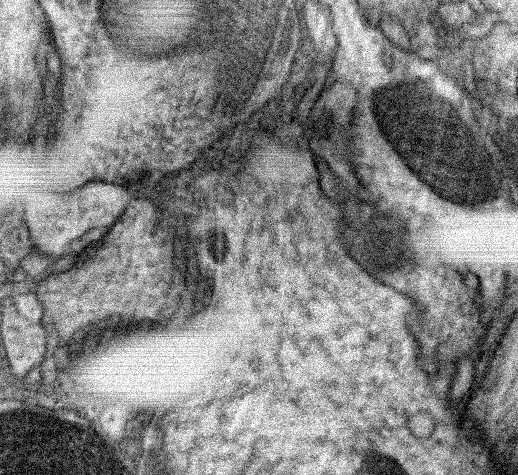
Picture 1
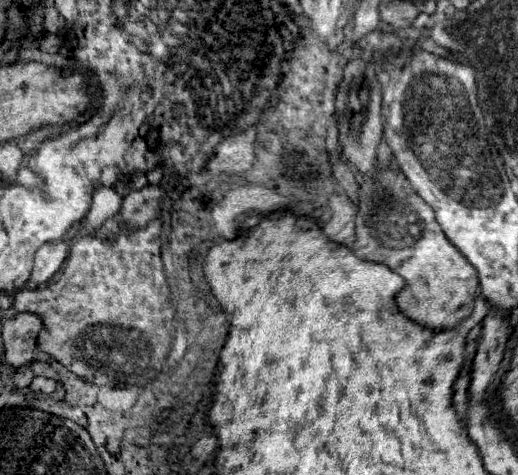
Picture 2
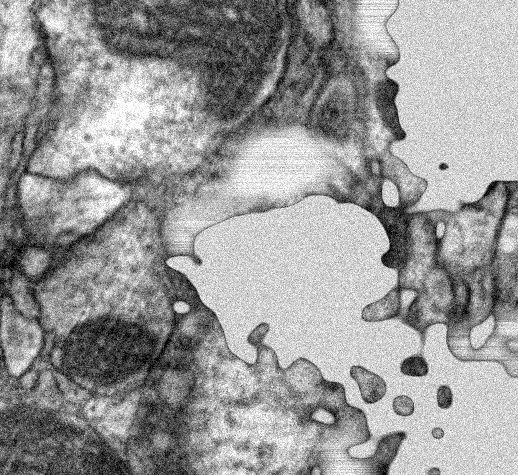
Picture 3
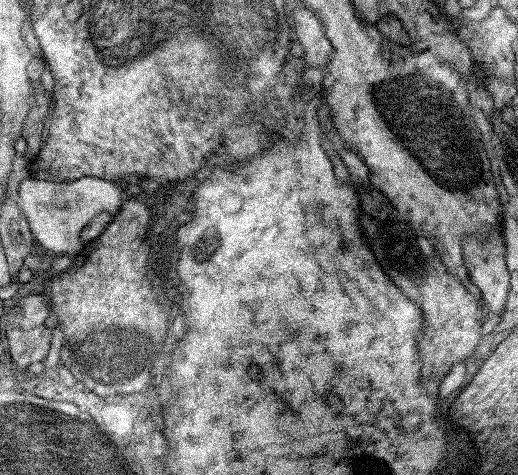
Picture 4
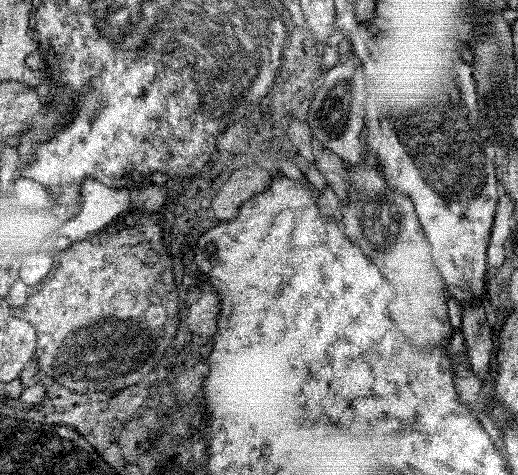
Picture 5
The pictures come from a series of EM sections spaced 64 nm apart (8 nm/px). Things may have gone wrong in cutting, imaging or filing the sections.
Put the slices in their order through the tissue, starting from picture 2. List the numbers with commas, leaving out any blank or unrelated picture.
2, 5, 3, 1, 4

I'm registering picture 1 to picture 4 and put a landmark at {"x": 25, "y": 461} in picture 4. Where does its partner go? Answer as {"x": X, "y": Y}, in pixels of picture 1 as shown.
{"x": 28, "y": 473}

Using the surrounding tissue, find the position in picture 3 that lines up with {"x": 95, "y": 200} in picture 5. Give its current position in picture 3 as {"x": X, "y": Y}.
{"x": 98, "y": 195}

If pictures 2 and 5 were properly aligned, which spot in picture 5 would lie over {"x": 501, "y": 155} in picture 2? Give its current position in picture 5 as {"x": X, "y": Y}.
{"x": 488, "y": 137}

